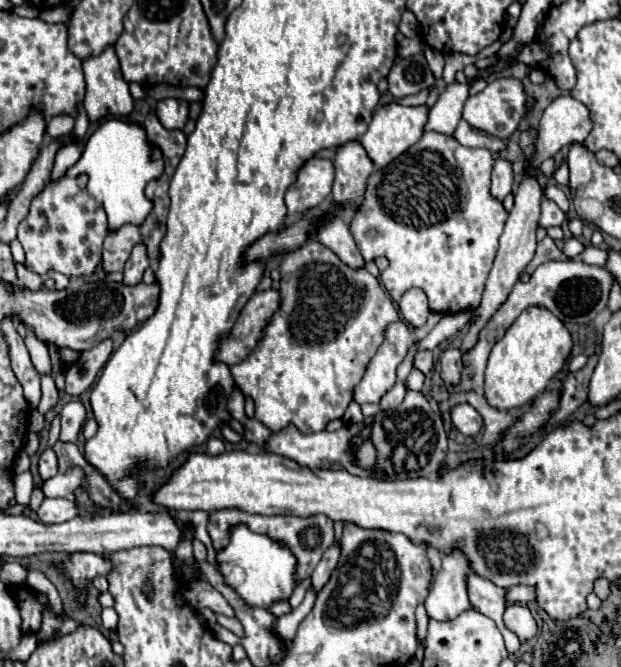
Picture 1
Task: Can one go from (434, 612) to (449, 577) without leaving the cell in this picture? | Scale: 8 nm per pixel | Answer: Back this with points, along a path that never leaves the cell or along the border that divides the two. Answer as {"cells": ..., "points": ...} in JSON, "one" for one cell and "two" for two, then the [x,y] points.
{"cells":"one","points":[[444,594]]}

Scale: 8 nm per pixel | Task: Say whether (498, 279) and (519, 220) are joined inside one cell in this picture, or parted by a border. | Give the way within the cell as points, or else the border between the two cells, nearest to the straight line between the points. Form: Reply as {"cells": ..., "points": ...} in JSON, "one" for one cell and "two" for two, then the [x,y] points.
{"cells":"one","points":[[506,249]]}

